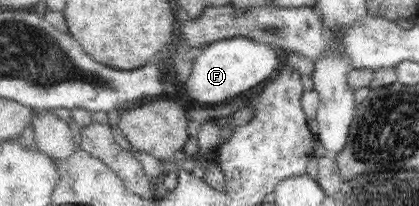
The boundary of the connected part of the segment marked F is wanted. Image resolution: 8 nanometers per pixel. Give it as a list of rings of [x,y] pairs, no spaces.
[[[243,36],[221,39],[201,48],[185,83],[186,91],[191,99],[199,103],[219,103],[235,99],[247,91],[259,90],[280,68],[279,57],[273,45]]]

